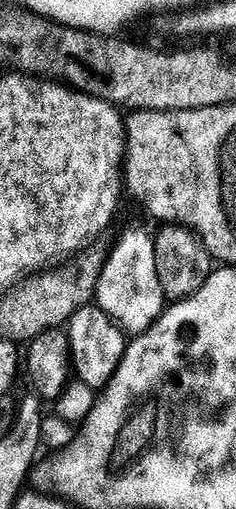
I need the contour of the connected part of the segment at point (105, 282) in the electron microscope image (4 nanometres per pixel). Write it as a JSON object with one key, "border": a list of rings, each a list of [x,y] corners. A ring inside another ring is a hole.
{"border":[[[128,229],[119,237],[104,266],[98,269],[94,301],[128,335],[146,332],[160,318],[166,308],[166,298],[158,279],[154,239],[150,233]]]}

